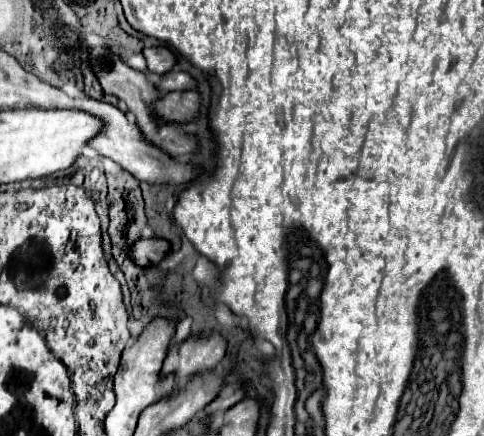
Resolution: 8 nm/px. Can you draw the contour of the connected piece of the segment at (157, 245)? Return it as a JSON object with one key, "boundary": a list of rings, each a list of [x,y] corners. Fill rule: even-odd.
{"boundary":[[[155,237],[155,239],[139,239],[139,241],[135,241],[135,245],[129,245],[127,255],[139,267],[153,267],[165,257],[167,251],[169,251],[169,241]]]}

